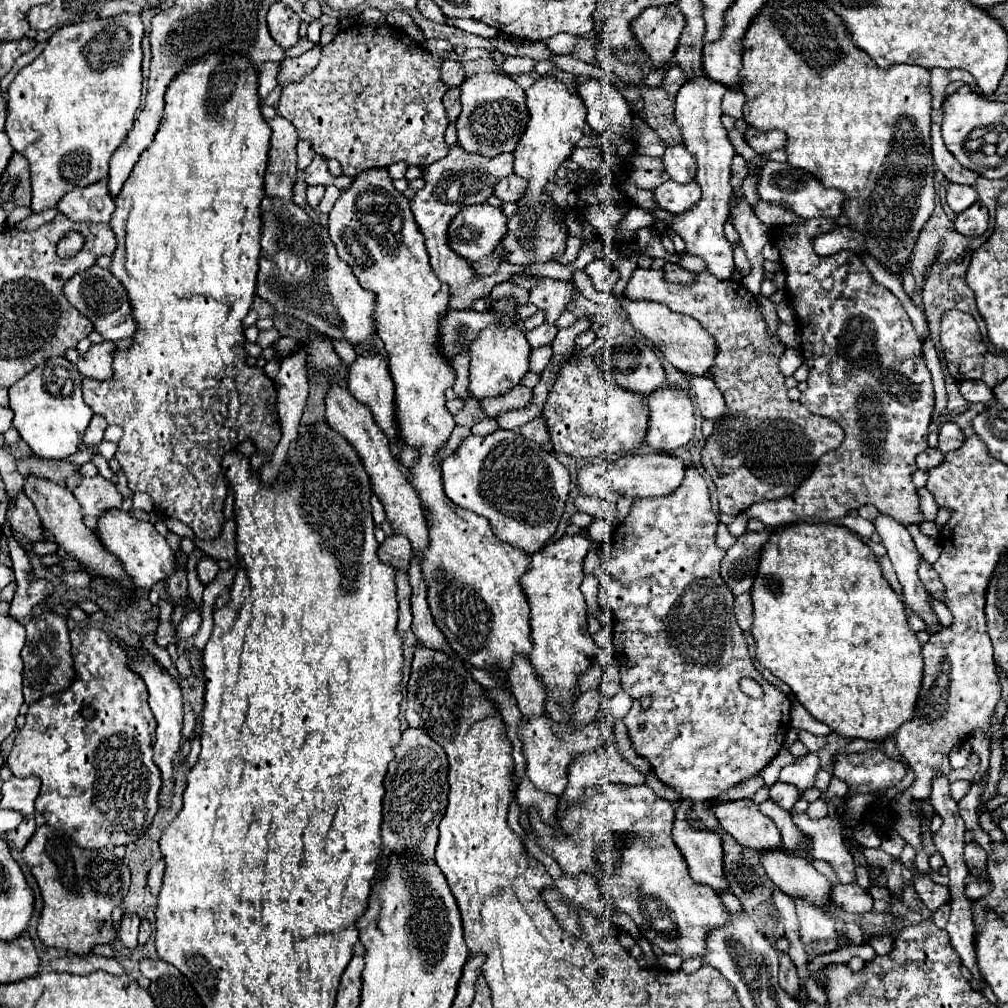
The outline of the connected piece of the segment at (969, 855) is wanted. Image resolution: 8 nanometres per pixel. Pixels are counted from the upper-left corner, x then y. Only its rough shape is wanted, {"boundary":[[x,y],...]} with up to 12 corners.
{"boundary":[[975,841],[965,845],[971,875],[989,879],[987,855]]}

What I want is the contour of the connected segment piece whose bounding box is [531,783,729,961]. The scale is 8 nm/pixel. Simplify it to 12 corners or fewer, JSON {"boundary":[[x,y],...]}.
{"boundary":[[645,785],[531,811],[567,875],[595,875],[651,945],[705,959],[729,911],[691,881]]}

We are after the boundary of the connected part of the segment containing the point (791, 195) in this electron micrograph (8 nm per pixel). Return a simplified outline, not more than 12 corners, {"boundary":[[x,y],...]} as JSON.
{"boundary":[[765,161],[757,191],[803,219],[841,215],[839,193]]}

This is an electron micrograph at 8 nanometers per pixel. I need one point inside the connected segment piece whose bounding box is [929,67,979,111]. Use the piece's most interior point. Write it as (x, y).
(940, 78)

